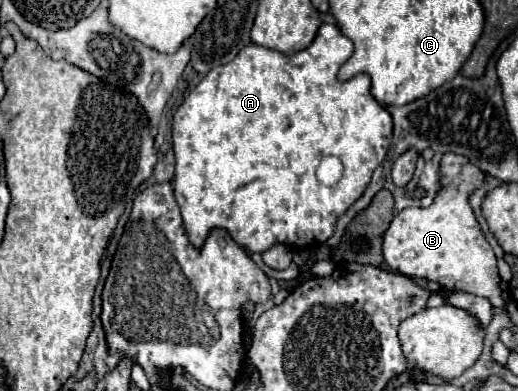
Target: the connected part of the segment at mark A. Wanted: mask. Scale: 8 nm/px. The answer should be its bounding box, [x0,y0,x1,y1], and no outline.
[173,23,393,253]

